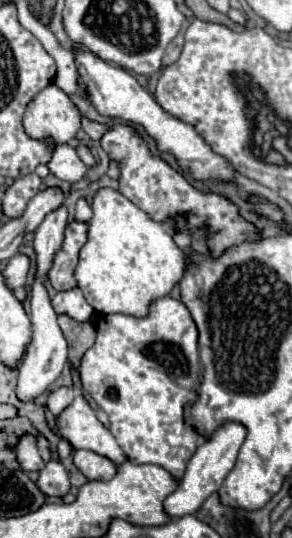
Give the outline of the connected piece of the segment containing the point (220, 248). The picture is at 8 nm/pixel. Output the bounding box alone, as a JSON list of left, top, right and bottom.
[102,122,260,256]

